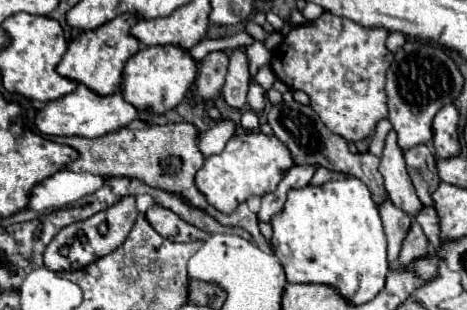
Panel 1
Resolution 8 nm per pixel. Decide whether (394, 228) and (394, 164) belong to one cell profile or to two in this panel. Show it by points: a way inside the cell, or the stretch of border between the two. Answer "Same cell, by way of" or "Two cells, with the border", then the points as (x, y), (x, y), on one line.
Two cells, with the border (387, 198), (390, 198), (390, 201), (398, 209), (402, 209), (404, 213), (407, 213), (407, 216), (414, 219)

